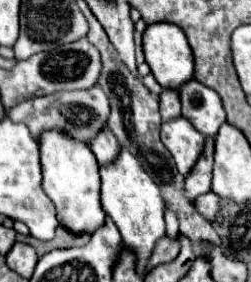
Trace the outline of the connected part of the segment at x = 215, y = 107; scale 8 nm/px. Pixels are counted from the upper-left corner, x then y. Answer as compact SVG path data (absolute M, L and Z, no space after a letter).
M191 79L179 87L179 97L183 117L187 117L205 137L215 137L219 127L225 123L225 109L219 95L207 85L201 85L197 79Z

